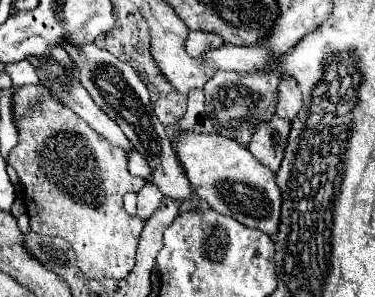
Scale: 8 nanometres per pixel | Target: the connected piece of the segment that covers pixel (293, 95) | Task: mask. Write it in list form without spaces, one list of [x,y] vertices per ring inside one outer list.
[[[285,77],[283,85],[279,85],[279,105],[277,105],[279,117],[293,121],[301,107],[303,107],[303,95],[297,81],[293,77]]]

